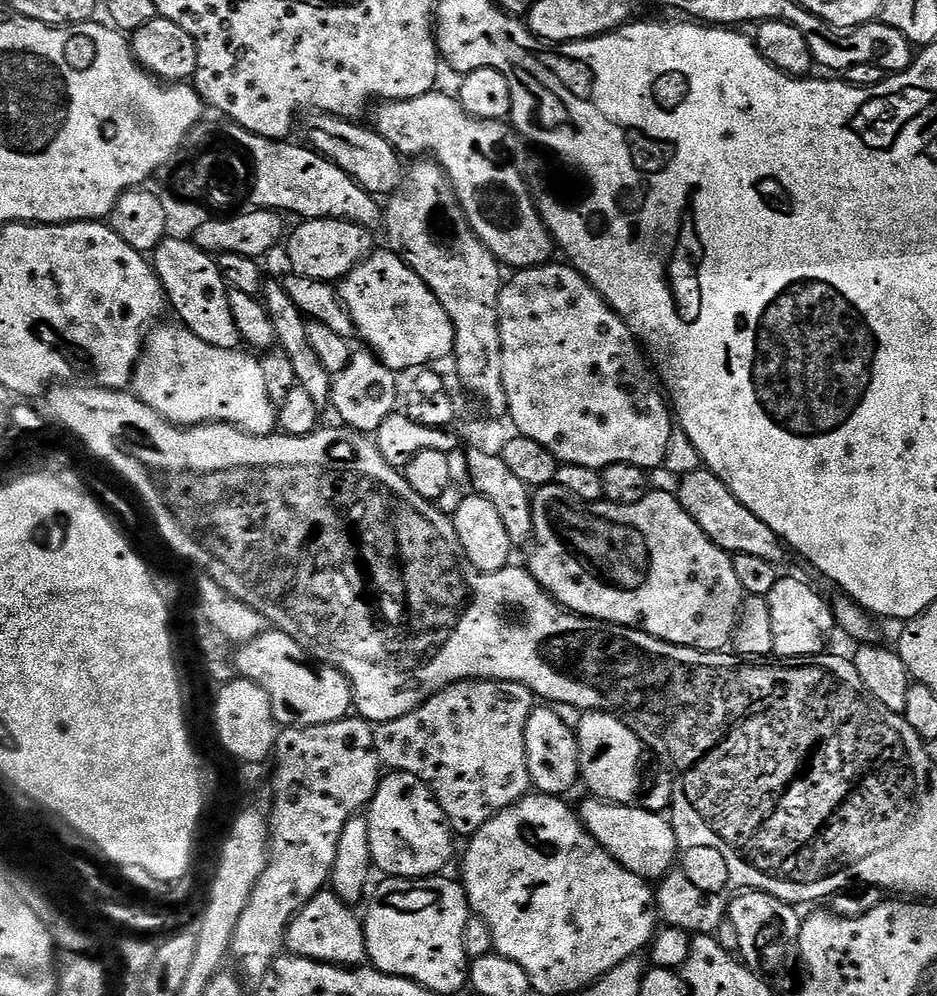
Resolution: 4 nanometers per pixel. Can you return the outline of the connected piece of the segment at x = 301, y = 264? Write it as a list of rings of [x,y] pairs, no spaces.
[[[306,220],[287,233],[288,264],[302,278],[339,282],[373,251],[373,233],[349,220]]]

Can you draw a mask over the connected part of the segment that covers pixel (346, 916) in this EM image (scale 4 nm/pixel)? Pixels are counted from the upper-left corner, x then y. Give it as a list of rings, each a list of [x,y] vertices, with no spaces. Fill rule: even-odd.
[[[325,890],[317,894],[305,908],[300,911],[295,918],[292,920],[292,924],[288,928],[288,934],[286,937],[286,948],[291,955],[304,956],[307,960],[321,960],[324,964],[335,964],[337,966],[360,966],[365,963],[368,951],[366,950],[366,942],[364,941],[364,926],[359,915],[355,916],[353,909],[349,905],[345,904],[335,892],[331,890]]]

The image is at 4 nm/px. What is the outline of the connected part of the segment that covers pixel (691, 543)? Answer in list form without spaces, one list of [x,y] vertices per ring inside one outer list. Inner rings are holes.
[[[553,482],[535,489],[531,497],[534,543],[531,545],[532,553],[528,556],[526,568],[559,607],[574,612],[577,616],[587,616],[589,620],[602,620],[605,624],[635,626],[654,638],[665,640],[668,644],[681,644],[683,648],[693,648],[699,652],[722,652],[731,645],[736,624],[745,607],[744,600],[746,601],[742,582],[738,582],[738,574],[734,574],[733,557],[723,552],[713,540],[706,538],[706,534],[702,534],[698,522],[694,522],[694,518],[690,518],[690,514],[682,510],[680,501],[673,493],[652,490],[646,498],[642,498],[642,502],[634,502],[634,506],[618,506],[607,502],[585,504],[582,500],[575,500],[566,490],[562,490]]]

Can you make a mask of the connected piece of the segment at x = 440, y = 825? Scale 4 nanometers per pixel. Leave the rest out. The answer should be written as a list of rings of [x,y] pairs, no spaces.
[[[389,771],[366,809],[373,865],[388,878],[422,880],[439,876],[452,860],[454,833],[436,795],[414,774]]]

